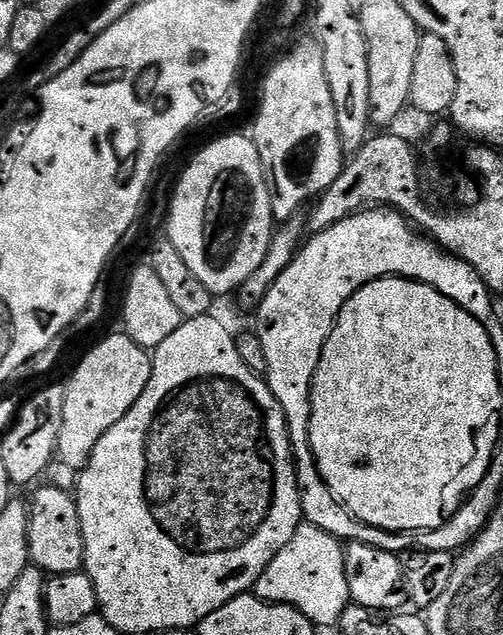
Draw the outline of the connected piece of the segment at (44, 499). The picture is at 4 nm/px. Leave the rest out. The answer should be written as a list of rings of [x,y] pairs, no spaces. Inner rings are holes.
[[[45,484],[43,488],[30,500],[28,556],[31,564],[48,575],[79,573],[84,568],[84,540],[75,496],[50,484]]]

